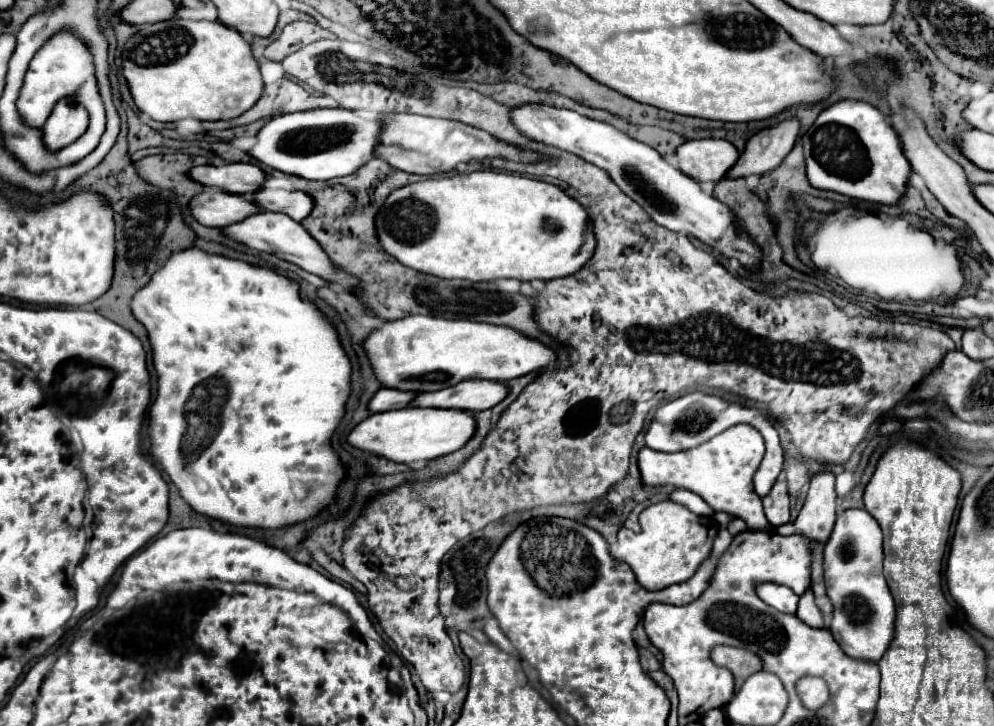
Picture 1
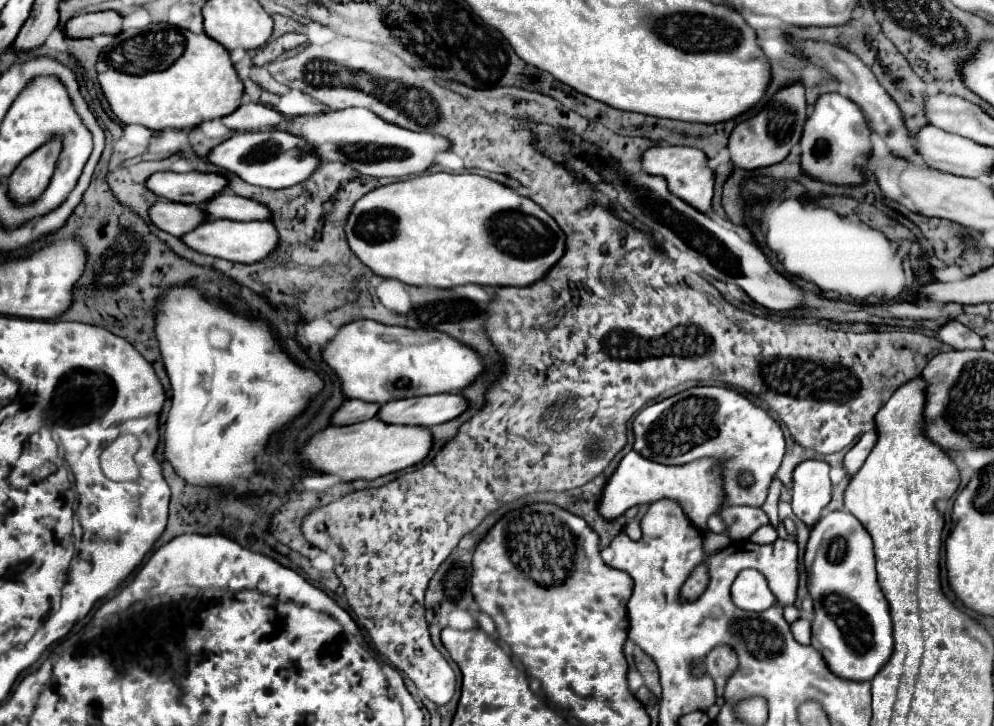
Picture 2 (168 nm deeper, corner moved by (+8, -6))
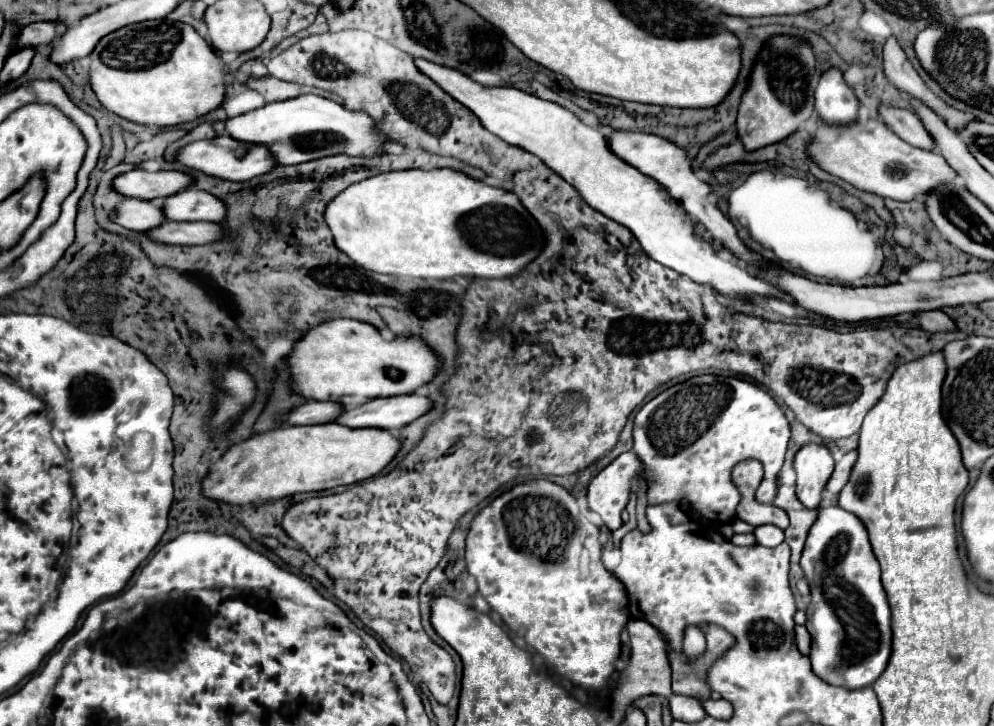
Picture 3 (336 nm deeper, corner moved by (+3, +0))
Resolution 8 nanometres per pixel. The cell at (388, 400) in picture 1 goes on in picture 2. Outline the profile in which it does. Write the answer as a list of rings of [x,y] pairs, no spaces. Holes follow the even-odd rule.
[[[345,400],[331,416],[331,426],[347,426],[369,420],[379,410],[379,404],[369,404],[363,400]]]

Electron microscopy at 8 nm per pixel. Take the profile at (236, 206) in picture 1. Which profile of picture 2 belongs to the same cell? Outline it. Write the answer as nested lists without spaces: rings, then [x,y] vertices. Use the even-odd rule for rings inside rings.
[[[157,200],[149,208],[149,218],[159,230],[169,232],[171,236],[183,236],[205,220],[203,210],[197,206],[175,204],[169,200]]]

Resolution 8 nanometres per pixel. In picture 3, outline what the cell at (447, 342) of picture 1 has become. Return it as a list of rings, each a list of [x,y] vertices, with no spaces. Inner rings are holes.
[[[334,318],[310,328],[288,354],[292,388],[304,398],[342,402],[356,408],[374,398],[412,394],[430,384],[442,368],[440,356],[416,334],[386,340],[380,330],[368,322],[352,318]]]

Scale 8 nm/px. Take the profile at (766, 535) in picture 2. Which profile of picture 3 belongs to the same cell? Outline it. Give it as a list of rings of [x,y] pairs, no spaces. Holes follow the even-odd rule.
[[[758,526],[754,530],[754,536],[756,536],[758,544],[768,546],[768,548],[774,548],[784,542],[784,530],[780,530],[776,526]]]

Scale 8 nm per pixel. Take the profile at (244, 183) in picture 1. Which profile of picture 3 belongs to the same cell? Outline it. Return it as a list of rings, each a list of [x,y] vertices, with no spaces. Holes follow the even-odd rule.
[[[132,170],[126,174],[120,174],[114,180],[114,188],[132,198],[144,198],[144,200],[156,200],[156,198],[168,198],[174,196],[194,184],[194,178],[186,172],[178,170],[160,170],[160,172],[146,172],[146,170]]]

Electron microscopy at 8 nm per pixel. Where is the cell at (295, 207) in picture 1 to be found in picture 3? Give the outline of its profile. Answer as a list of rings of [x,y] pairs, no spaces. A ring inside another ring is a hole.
[[[188,188],[164,200],[164,214],[168,220],[208,220],[222,222],[228,216],[228,206],[210,192]]]

